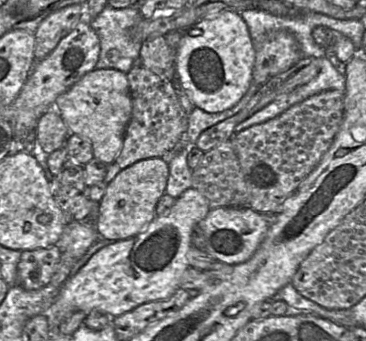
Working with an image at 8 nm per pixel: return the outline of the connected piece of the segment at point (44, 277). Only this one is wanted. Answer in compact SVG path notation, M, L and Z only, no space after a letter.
M55 245L22 251L17 266L18 284L27 290L46 287L51 281L60 256L61 251Z

